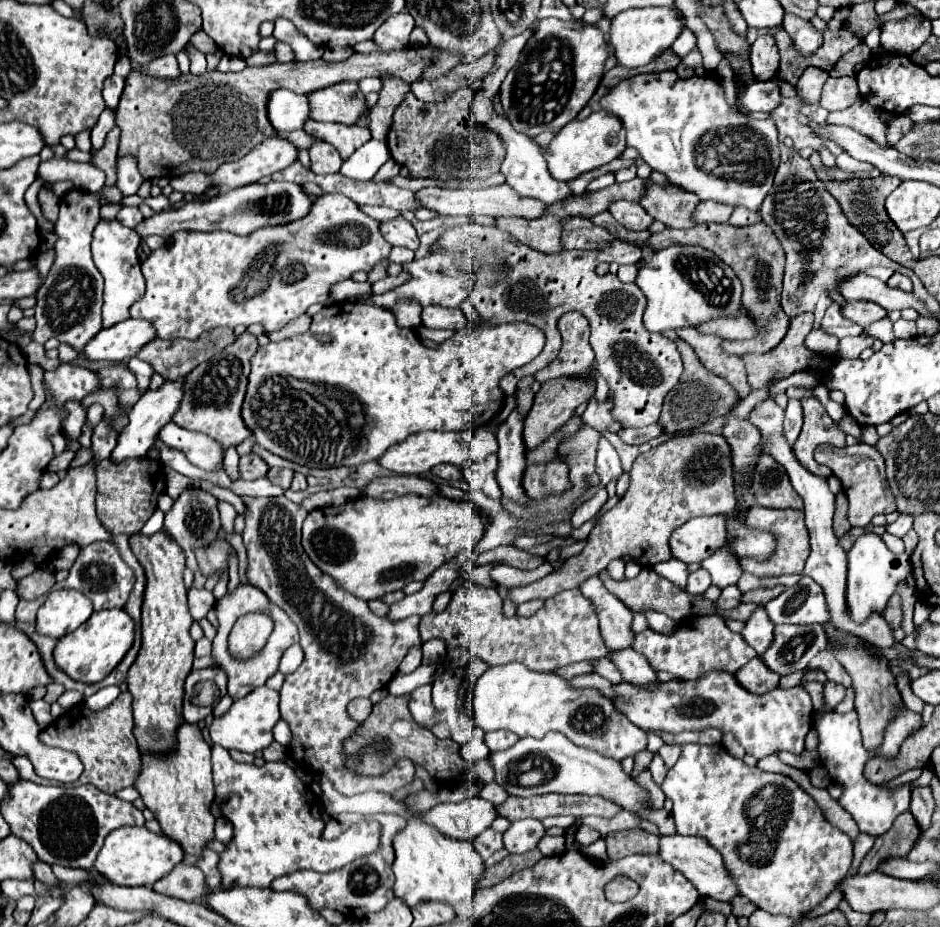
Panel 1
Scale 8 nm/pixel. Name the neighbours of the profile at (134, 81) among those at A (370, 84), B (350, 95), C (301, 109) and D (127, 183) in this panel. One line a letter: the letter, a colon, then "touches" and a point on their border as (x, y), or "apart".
A: touches (370, 76)
B: touches (332, 84)
C: touches (267, 103)
D: touches (137, 163)

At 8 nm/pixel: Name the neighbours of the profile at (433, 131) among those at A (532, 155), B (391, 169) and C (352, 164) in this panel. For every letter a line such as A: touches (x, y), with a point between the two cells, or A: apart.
A: touches (504, 158)
B: touches (396, 160)
C: touches (388, 148)

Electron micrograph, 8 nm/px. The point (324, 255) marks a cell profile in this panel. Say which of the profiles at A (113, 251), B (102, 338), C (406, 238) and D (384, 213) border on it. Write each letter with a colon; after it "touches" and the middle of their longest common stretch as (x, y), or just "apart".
A: touches (145, 289)
B: touches (147, 320)
C: touches (384, 236)
D: touches (368, 215)

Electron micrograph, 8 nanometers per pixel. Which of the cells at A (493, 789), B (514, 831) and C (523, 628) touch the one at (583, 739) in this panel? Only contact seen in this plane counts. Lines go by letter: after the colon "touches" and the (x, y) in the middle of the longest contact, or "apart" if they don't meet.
A: apart
B: apart
C: touches (524, 665)

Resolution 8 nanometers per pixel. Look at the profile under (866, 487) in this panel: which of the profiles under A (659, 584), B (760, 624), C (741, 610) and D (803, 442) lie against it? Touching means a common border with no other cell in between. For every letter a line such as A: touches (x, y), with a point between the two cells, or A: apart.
A: apart
B: apart
C: apart
D: touches (821, 463)

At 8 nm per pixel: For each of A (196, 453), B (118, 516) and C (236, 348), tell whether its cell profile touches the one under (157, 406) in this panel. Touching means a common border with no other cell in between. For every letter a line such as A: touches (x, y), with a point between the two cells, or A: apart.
A: touches (162, 428)
B: touches (126, 460)
C: touches (180, 400)

